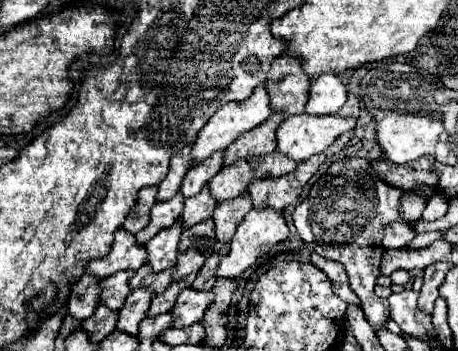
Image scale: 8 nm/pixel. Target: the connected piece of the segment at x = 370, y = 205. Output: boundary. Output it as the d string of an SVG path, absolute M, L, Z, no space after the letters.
M357 159L357 169L353 173L329 173L317 179L309 195L295 207L293 221L295 229L305 245L309 245L317 255L325 259L339 261L351 281L351 289L363 301L363 313L367 323L375 329L387 329L389 301L375 295L375 279L379 277L379 265L383 257L383 229L393 221L403 221L399 217L399 189L381 181L381 177L371 169L371 161Z

